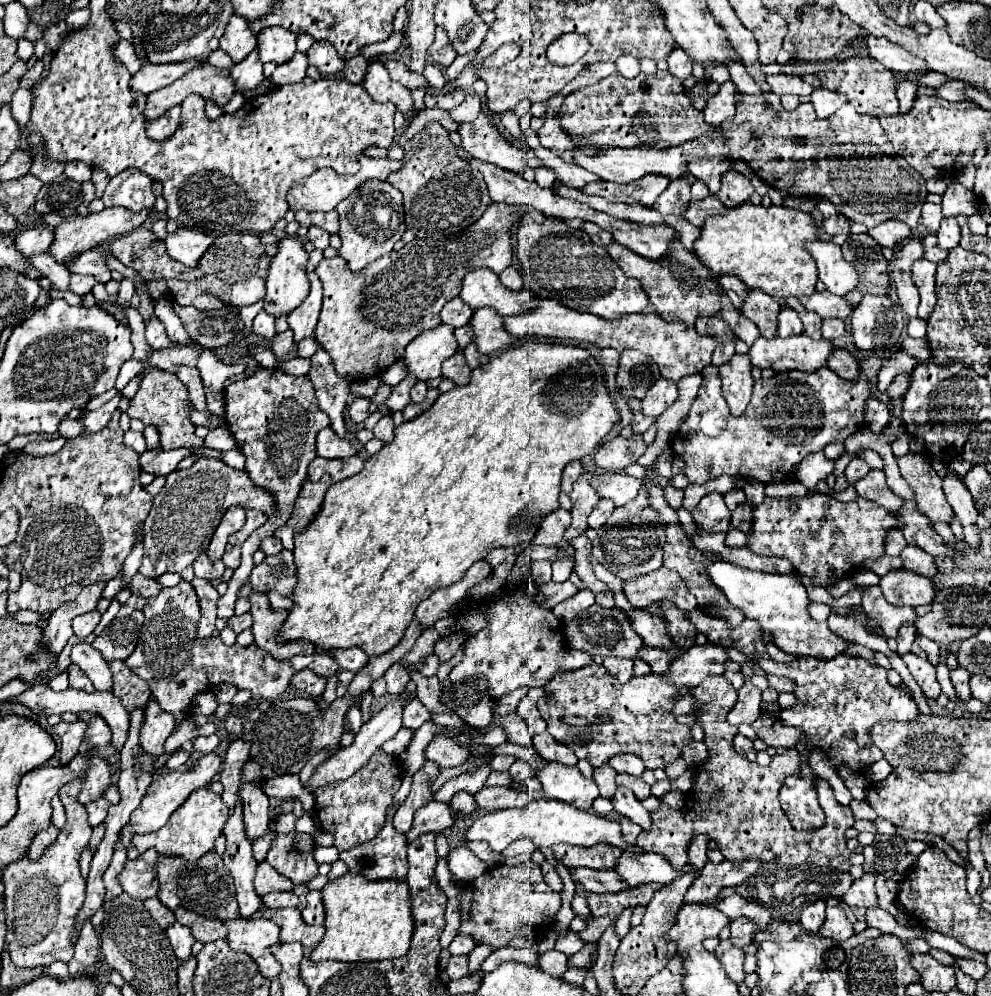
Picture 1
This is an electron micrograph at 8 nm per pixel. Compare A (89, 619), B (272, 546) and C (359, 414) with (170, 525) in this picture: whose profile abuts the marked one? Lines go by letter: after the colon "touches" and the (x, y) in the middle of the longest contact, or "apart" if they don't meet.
A: apart
B: apart
C: apart

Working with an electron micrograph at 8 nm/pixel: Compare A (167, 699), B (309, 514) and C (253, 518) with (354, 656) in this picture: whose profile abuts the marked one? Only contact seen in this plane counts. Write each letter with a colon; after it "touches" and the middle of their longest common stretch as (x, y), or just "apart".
A: touches (333, 659)
B: apart
C: apart

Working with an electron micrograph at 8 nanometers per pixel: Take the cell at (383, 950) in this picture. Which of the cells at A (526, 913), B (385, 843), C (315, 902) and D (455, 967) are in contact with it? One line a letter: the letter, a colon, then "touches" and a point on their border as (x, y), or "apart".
A: apart
B: touches (373, 879)
C: touches (323, 907)
D: apart

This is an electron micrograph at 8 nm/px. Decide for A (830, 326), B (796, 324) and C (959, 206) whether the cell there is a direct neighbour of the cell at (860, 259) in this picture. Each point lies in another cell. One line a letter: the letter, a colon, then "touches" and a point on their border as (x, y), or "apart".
A: apart
B: apart
C: apart

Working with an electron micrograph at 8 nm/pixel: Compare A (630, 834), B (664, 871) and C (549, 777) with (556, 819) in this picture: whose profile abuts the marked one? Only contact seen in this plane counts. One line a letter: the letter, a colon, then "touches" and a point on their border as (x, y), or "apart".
A: touches (621, 833)
B: touches (633, 850)
C: touches (565, 803)

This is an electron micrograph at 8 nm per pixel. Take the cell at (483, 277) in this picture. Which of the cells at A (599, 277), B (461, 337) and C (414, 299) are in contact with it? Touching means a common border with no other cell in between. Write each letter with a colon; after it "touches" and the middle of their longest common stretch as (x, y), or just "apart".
A: touches (529, 291)
B: apart
C: touches (474, 269)

